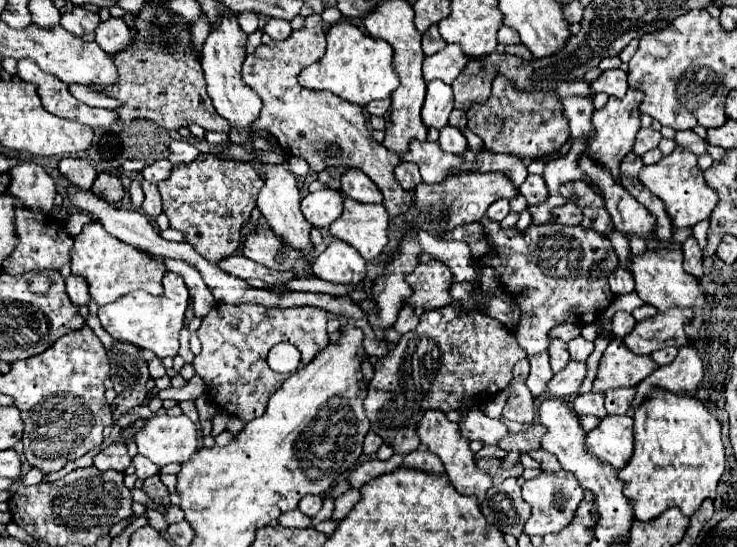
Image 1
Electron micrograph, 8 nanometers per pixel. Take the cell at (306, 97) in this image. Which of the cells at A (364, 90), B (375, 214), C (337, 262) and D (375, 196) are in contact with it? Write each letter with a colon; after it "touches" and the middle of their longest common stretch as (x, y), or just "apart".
A: touches (324, 90)
B: touches (386, 210)
C: apart
D: touches (370, 180)

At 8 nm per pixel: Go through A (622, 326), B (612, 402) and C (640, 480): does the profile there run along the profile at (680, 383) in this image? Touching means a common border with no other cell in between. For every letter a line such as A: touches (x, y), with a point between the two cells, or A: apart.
A: apart
B: touches (632, 399)
C: touches (664, 390)

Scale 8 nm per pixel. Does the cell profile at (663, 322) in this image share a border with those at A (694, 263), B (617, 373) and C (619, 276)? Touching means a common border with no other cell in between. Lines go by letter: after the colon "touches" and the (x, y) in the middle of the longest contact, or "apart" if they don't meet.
A: apart
B: touches (631, 350)
C: apart

